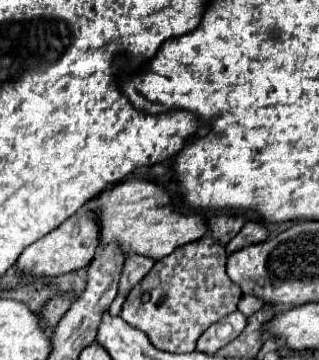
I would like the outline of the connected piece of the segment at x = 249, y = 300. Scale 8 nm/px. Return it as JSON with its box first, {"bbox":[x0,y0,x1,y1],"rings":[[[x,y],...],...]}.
{"bbox":[238,295,262,317],"rings":[[[242,295],[240,303],[238,303],[238,311],[240,311],[240,313],[244,313],[246,317],[248,317],[248,315],[252,315],[254,311],[258,311],[260,307],[262,307],[262,301],[254,299],[252,295]]]}

